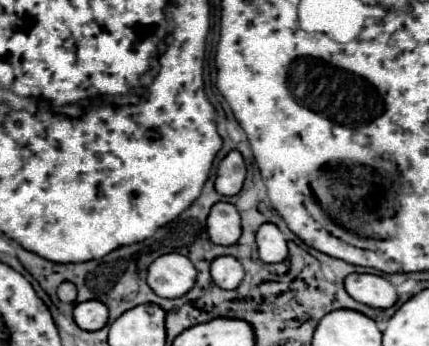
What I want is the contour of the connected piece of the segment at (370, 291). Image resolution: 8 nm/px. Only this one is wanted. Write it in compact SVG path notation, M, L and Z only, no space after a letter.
M352 273L346 277L344 283L346 283L346 291L350 293L350 297L354 297L356 301L368 307L388 309L398 301L396 287L380 275Z

